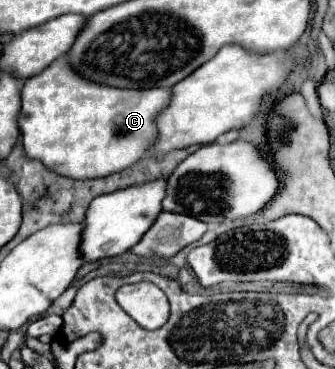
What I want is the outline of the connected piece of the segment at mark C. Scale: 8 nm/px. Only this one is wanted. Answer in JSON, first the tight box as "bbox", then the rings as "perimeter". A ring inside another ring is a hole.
{"bbox":[18,57,172,179],"perimeter":[[[68,57],[56,59],[42,73],[30,77],[22,89],[22,113],[18,125],[22,131],[22,143],[30,159],[40,159],[48,169],[72,177],[72,179],[98,179],[138,163],[152,147],[156,139],[156,115],[164,111],[170,103],[172,91],[140,89],[124,91],[122,87],[104,87],[100,83],[88,83],[80,79],[72,67],[68,67]]]}

